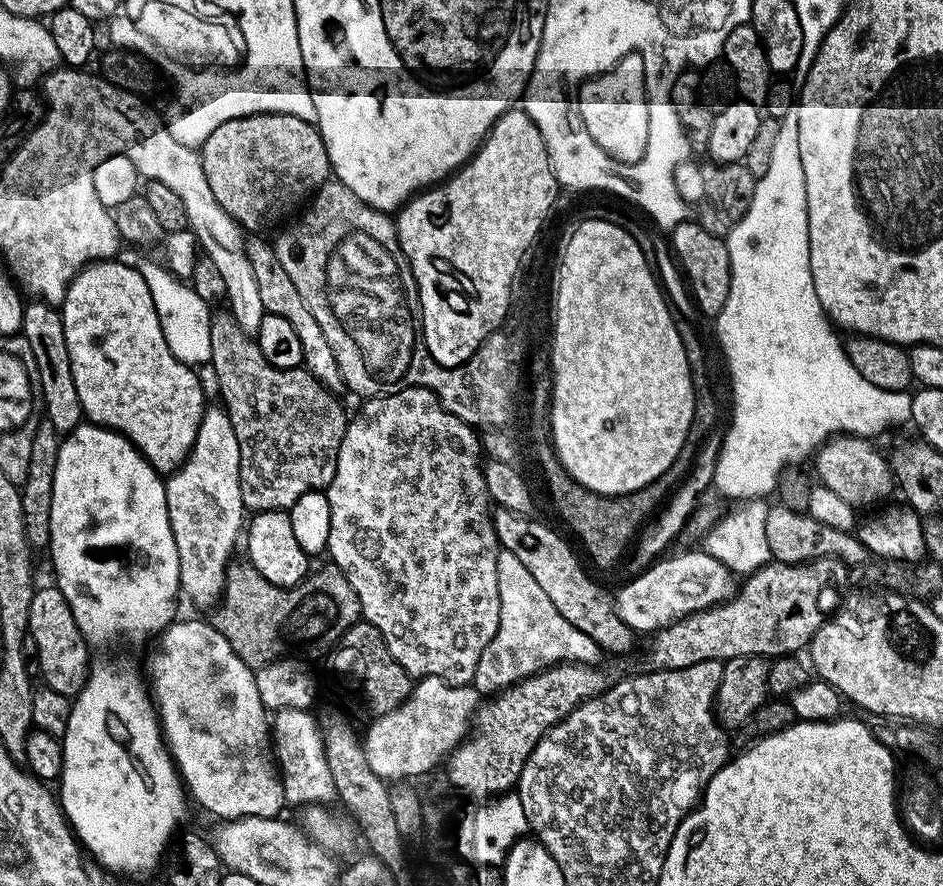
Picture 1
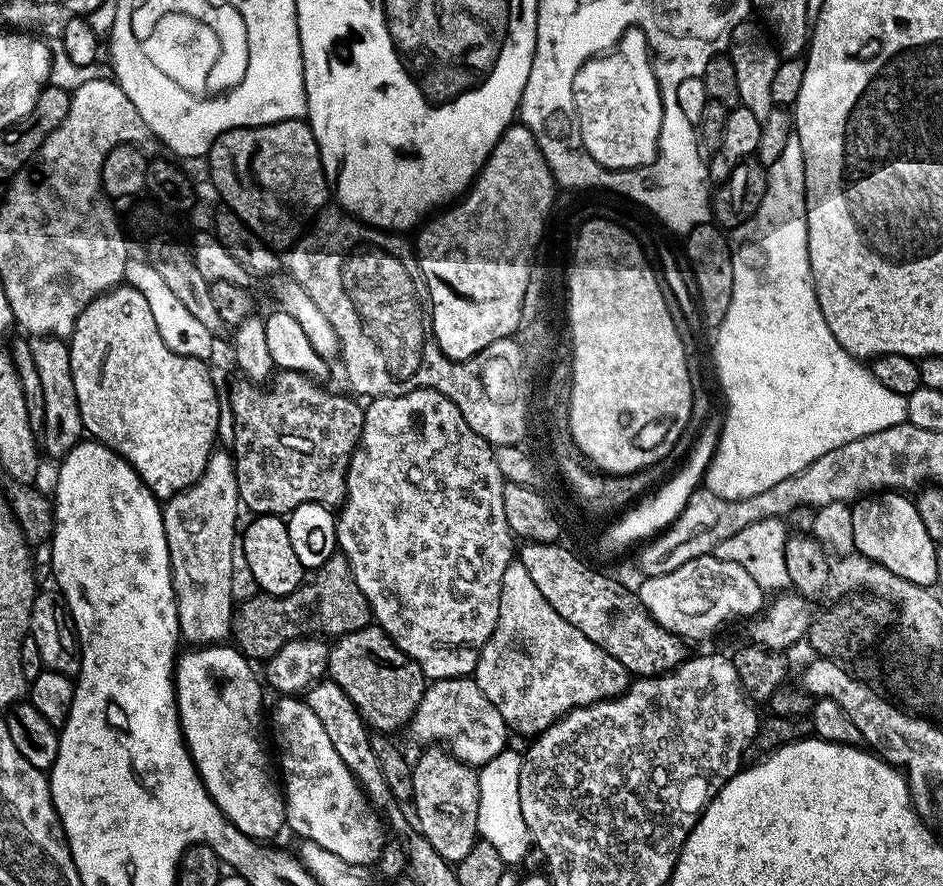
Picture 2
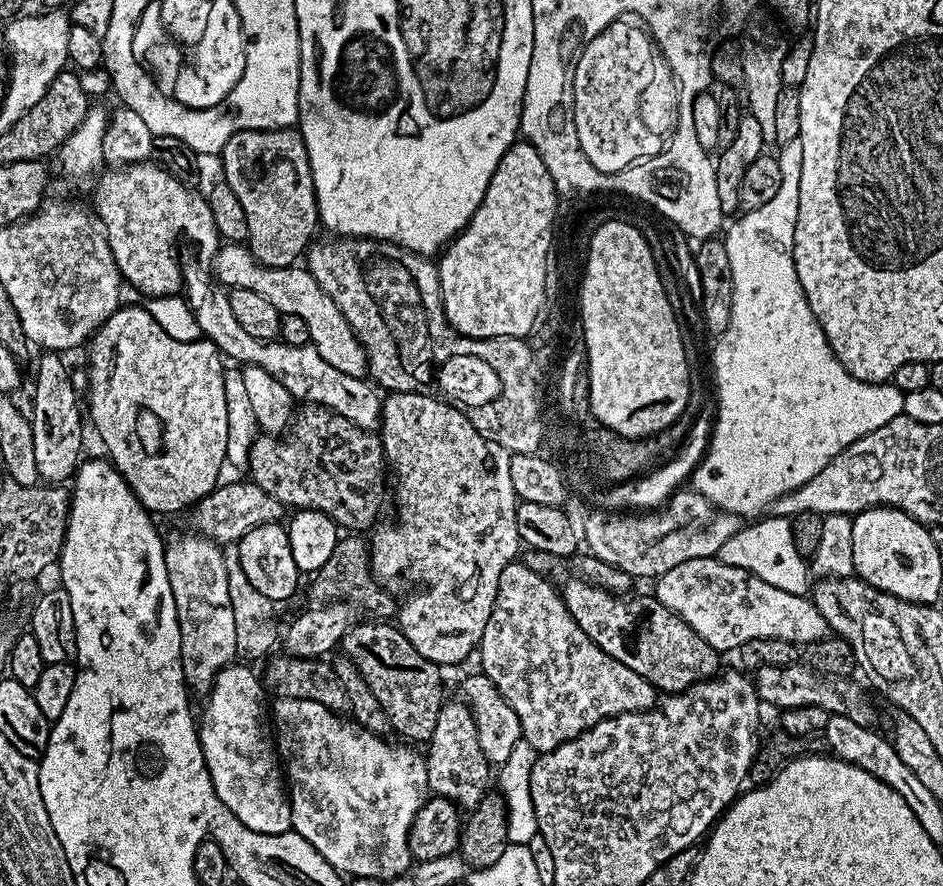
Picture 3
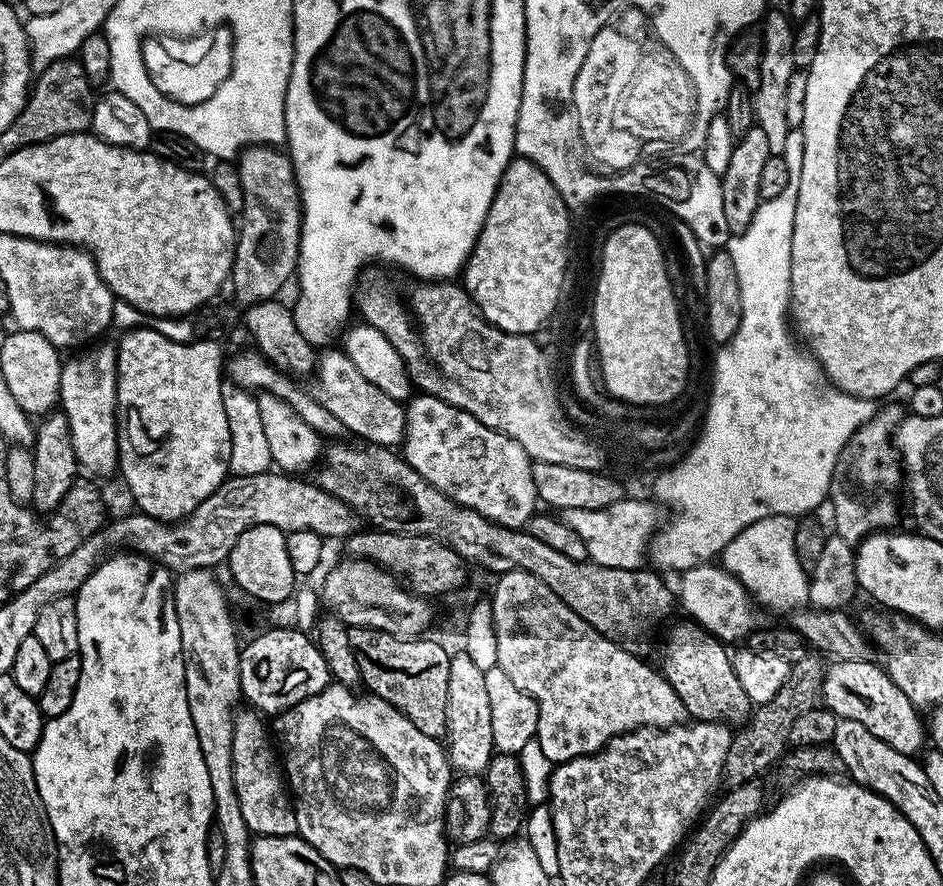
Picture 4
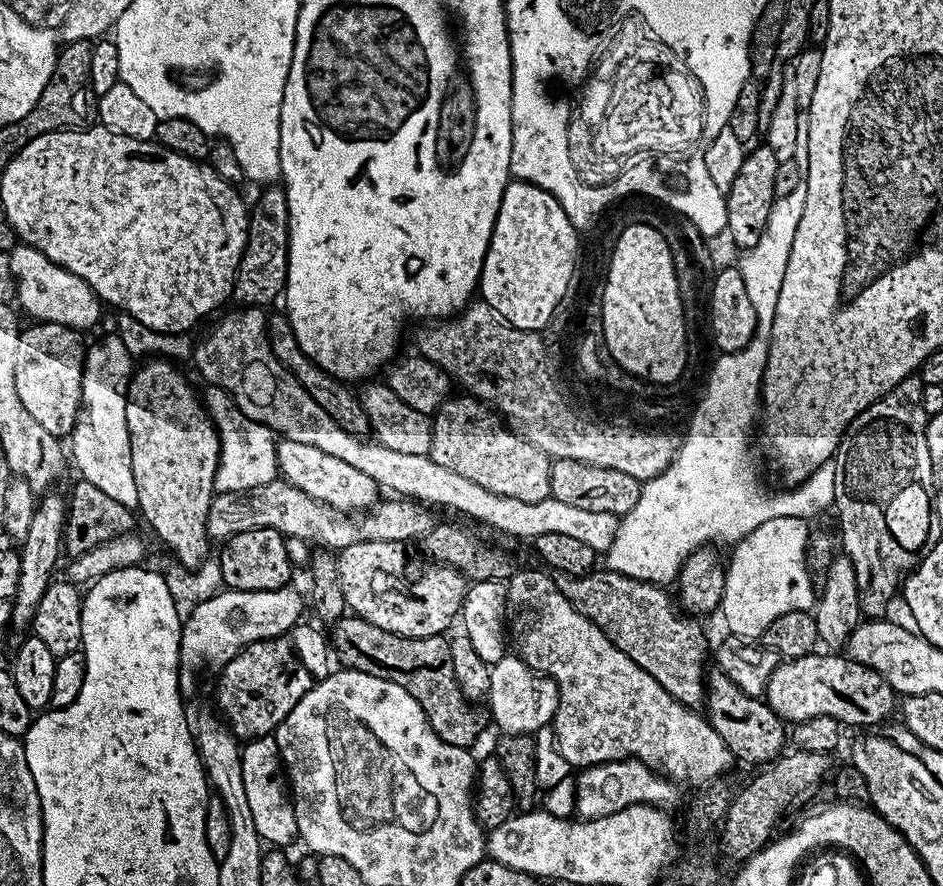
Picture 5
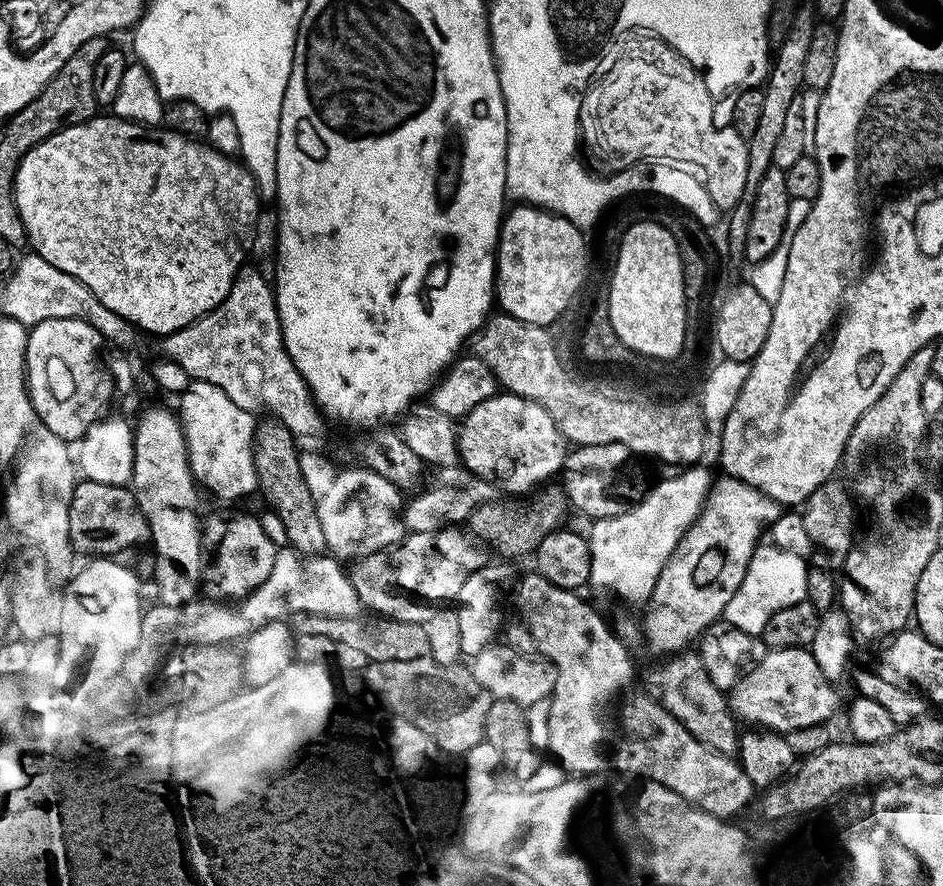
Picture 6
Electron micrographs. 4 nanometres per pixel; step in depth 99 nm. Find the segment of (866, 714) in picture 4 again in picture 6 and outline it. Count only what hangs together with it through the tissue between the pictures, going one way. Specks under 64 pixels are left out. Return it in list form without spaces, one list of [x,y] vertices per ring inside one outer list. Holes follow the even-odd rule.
[[[778,648],[769,651],[765,660],[732,689],[732,714],[753,729],[781,734],[802,730],[802,726],[828,724],[840,704],[836,688],[833,681],[824,677],[809,649]]]

